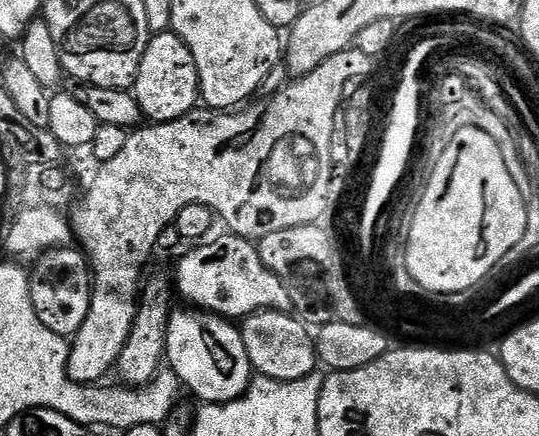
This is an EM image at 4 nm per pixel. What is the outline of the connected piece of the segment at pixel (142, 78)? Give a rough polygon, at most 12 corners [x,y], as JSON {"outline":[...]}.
{"outline":[[170,30],[156,32],[133,95],[156,124],[196,111],[197,62]]}

